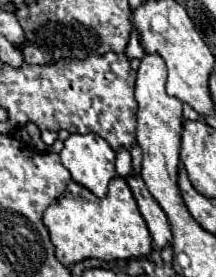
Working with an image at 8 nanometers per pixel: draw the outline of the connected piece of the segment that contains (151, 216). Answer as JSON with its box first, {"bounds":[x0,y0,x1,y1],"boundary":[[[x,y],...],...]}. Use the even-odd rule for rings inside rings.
{"bounds":[126,171,172,249],"boundary":[[[132,171],[126,177],[126,183],[132,189],[132,195],[134,195],[136,203],[138,203],[138,209],[140,209],[140,213],[142,213],[148,229],[150,229],[154,245],[158,249],[166,247],[170,243],[170,239],[172,239],[172,231],[170,231],[170,223],[166,219],[166,213],[162,211],[162,207],[150,195],[150,191],[148,191],[148,187],[146,187],[146,183],[144,183],[144,179],[142,179],[140,173]]]}

